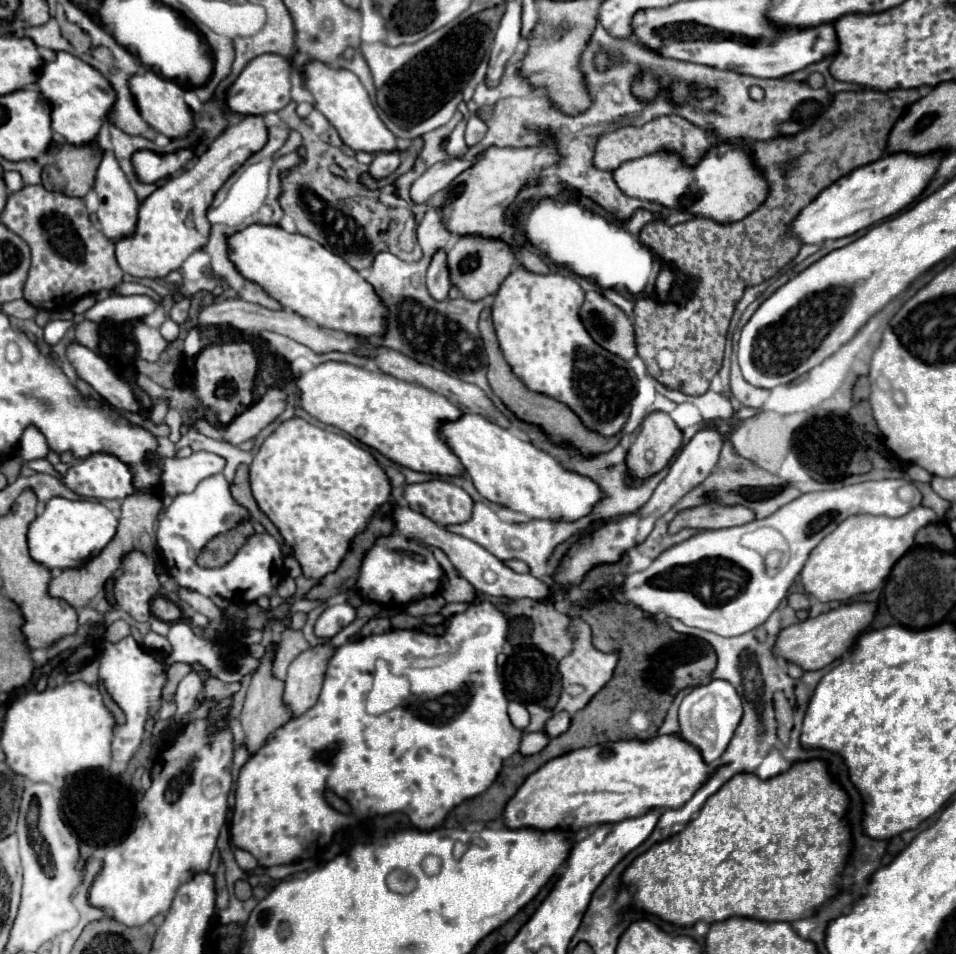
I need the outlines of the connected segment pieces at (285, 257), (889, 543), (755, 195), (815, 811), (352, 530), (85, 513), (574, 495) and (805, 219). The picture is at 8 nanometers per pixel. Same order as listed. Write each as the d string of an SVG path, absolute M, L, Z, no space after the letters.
M252 224L228 236L228 256L246 280L258 284L284 308L324 328L364 338L380 336L386 328L386 308L374 288L348 262L308 236L290 234L280 226Z
M918 506L902 518L856 514L838 524L810 554L800 572L800 582L812 598L820 602L848 602L856 596L882 588L892 566L915 546L915 535L922 526L938 522L934 510Z
M726 142L720 146L714 146L696 166L686 166L680 162L680 158L672 152L658 152L652 156L644 156L638 160L630 160L624 162L616 172L614 172L614 180L616 186L630 198L640 198L640 200L648 200L648 202L656 202L664 208L682 208L688 214L700 216L700 218L710 218L716 220L718 224L730 224L730 222L738 222L744 216L752 214L764 200L768 194L768 184L764 180L764 176L754 170L750 156L742 150L740 142Z
M810 760L810 762L798 762L794 764L788 772L778 774L770 780L758 780L754 774L736 774L732 780L728 780L714 796L710 796L706 800L706 804L702 806L700 814L688 822L688 826L670 836L664 842L654 844L648 852L644 852L642 856L638 856L622 874L622 886L636 886L636 892L632 892L632 906L636 906L636 910L654 914L658 918L662 918L664 922L670 922L674 926L692 926L696 922L706 922L706 924L714 924L714 922L722 922L728 920L732 916L742 916L742 918L754 918L754 920L764 920L764 922L794 922L800 918L810 918L816 910L816 906L820 906L822 902L826 902L836 888L836 882L840 878L840 872L844 868L844 862L850 854L850 846L852 846L852 838L850 838L850 830L844 824L844 812L848 806L848 796L846 792L836 786L832 782L832 778L826 772L826 764L820 760Z
M298 416L282 422L262 442L250 464L250 486L258 508L278 528L284 544L292 548L292 556L298 560L302 576L314 580L322 580L340 566L340 560L344 560L348 552L348 544L352 544L352 536L358 536L364 528L368 528L376 510L390 498L392 492L388 474L368 448L342 434L322 430Z
M52 498L44 512L36 516L28 529L27 542L32 560L46 566L48 570L60 568L80 568L90 558L102 552L102 548L114 538L118 520L116 516L100 502L90 500L66 500Z
M464 412L458 420L440 422L438 424L438 434L448 444L448 448L458 456L458 460L462 462L468 478L472 480L472 484L476 486L480 496L484 496L486 500L490 500L494 504L500 504L500 506L512 508L516 512L522 512L528 518L568 520L568 522L572 522L572 520L578 520L578 518L586 516L602 496L596 482L562 468L552 456L538 450L528 440L520 440L510 430L500 428L494 422L488 422L484 416Z
M940 152L928 156L886 154L868 166L856 168L848 176L842 176L832 186L822 190L808 206L804 206L792 220L790 232L798 236L800 244L822 244L824 240L852 236L858 230L864 230L884 218L890 218L922 194L928 180L936 172L940 160Z

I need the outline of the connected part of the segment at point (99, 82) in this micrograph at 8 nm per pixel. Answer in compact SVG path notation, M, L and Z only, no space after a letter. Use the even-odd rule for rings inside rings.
M56 52L56 60L46 62L40 68L36 86L52 106L52 130L64 136L70 144L86 144L94 140L100 130L102 116L106 116L114 104L114 90L110 82L90 64L68 52Z

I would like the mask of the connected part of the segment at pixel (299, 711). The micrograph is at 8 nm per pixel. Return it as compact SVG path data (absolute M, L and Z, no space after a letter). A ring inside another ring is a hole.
M322 644L302 652L290 666L284 688L284 706L290 708L292 716L302 716L308 708L312 708L318 700L326 664L332 658L334 648L330 644Z

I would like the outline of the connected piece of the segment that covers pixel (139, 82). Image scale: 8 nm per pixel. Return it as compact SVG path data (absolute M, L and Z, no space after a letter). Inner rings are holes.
M146 70L144 74L132 76L128 80L128 88L136 100L136 106L140 110L140 116L158 132L162 132L168 138L184 138L192 130L192 110L182 98L182 86L178 86L172 80L164 80L152 70Z

